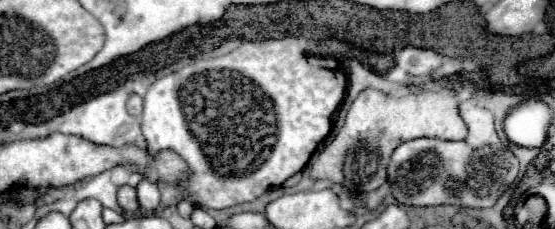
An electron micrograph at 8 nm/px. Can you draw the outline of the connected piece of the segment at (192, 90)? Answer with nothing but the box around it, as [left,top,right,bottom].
[141,38,347,208]

